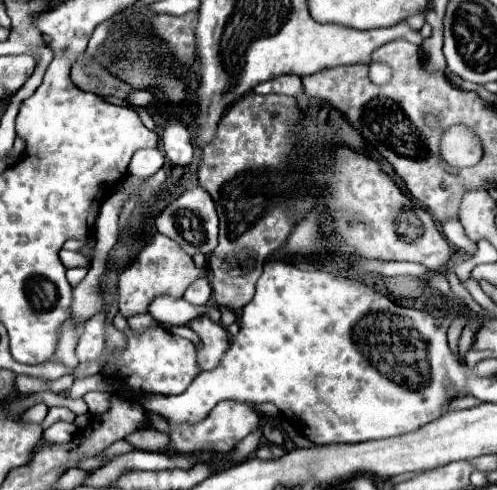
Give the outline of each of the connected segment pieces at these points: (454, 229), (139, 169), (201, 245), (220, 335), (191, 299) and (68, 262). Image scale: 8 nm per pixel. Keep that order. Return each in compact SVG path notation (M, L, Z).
M450 217L442 223L442 233L448 239L448 243L454 245L456 249L466 249L466 251L470 249L470 255L476 253L476 245L468 243L468 237L464 235L464 229L460 227L460 221L456 217Z
M138 149L128 167L128 181L132 187L140 187L140 179L154 175L164 165L164 155L160 149Z
M202 187L186 189L178 199L174 199L156 219L156 229L176 241L188 255L204 253L210 255L218 245L218 215L210 193Z
M200 315L188 323L200 337L202 337L202 349L200 349L200 363L204 371L210 371L216 367L224 351L228 349L228 333L220 323L210 321L206 315Z
M196 279L196 281L186 289L184 299L186 299L190 305L206 305L208 295L210 295L210 283L208 283L208 279Z
M60 251L60 261L64 267L90 267L90 259L82 253L74 253L74 251Z

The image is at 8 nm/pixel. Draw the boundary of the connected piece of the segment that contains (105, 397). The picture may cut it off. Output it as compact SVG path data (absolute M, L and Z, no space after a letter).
M86 393L84 401L90 407L90 415L98 415L100 411L110 407L110 395L108 393Z

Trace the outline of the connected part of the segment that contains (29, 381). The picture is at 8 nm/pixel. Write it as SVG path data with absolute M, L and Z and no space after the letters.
M18 375L16 377L16 391L20 393L40 393L40 391L48 391L48 385L42 379L36 377L26 377L26 375Z

